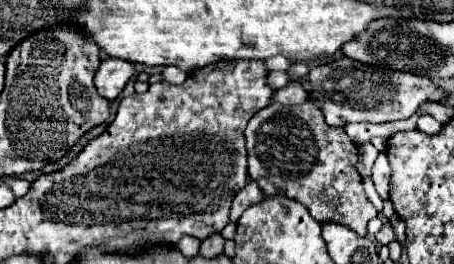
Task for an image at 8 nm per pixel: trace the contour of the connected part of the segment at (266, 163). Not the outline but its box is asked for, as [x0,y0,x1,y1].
[246,102,378,236]

